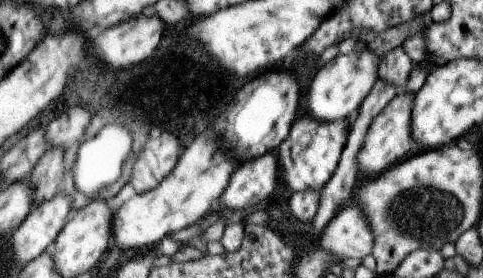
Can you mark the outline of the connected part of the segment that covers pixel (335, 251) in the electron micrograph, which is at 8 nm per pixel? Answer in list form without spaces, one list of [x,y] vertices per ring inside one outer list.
[[[357,206],[342,209],[322,230],[320,248],[332,253],[336,259],[364,260],[371,254],[372,233]]]

